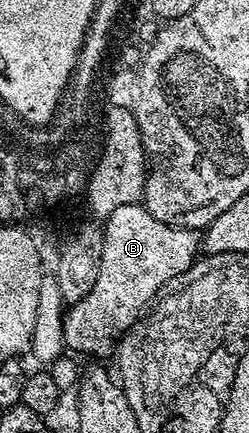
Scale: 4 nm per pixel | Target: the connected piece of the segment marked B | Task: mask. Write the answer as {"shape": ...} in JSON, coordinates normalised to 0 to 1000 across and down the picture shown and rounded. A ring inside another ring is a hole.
{"shape":[[[502,471],[470,480],[470,490],[434,499],[410,522],[414,570],[398,568],[390,577],[390,594],[414,603],[394,635],[398,658],[345,697],[309,711],[285,707],[253,727],[253,797],[273,811],[305,808],[305,813],[285,811],[305,820],[430,818],[442,808],[450,815],[454,792],[430,785],[426,776],[446,769],[470,781],[506,769],[627,695],[655,658],[739,633],[807,587],[803,533],[647,517],[647,508],[631,508],[631,499],[614,499],[570,471]]]}

